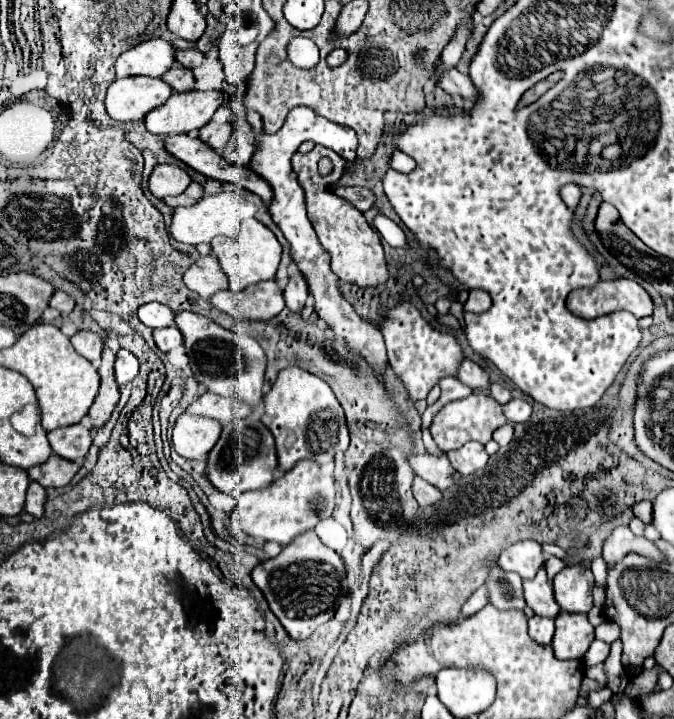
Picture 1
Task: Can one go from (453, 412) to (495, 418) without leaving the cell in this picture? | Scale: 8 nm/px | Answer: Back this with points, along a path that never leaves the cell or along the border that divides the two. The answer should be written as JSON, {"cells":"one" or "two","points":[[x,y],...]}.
{"cells":"one","points":[[474,413]]}

